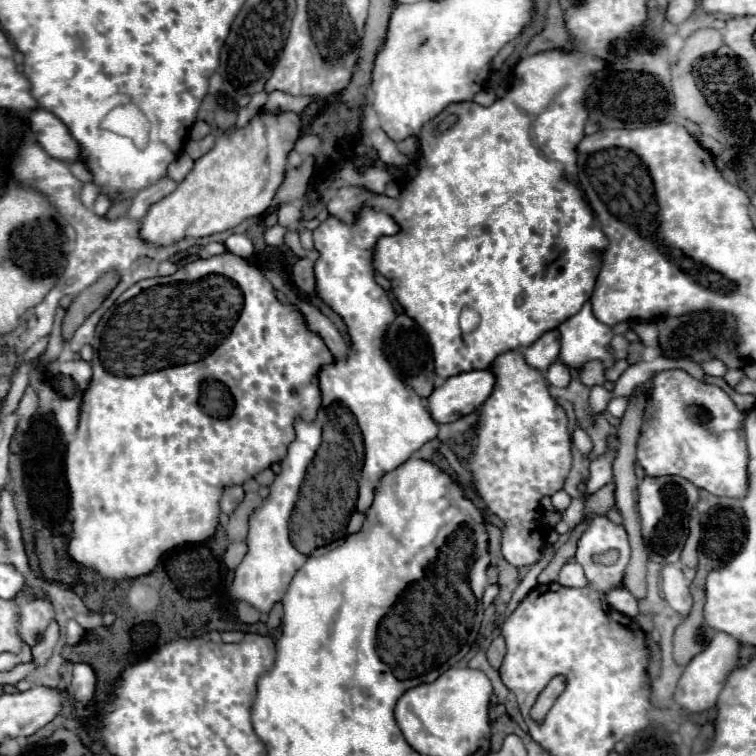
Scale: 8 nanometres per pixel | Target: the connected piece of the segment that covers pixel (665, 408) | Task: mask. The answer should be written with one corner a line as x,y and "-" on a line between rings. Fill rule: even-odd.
682,369
656,373
638,437
638,463
650,477
680,475
712,495
744,499
748,493
744,413
718,385
698,381

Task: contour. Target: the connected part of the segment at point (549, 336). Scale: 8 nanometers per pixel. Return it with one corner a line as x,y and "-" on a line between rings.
556,329
544,333
538,341
522,349
526,363
538,371
546,371
560,355
560,333

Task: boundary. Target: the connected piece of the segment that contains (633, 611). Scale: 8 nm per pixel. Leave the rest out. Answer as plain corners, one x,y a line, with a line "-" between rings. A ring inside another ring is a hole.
618,587
612,589
608,595
608,603
616,609
622,611
628,617
636,617
638,615
638,601
634,599
634,595
626,589
626,587

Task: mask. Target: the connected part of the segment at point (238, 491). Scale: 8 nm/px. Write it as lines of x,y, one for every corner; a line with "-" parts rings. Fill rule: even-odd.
234,485
234,487
226,487
224,489
224,495
222,495
222,501
220,501
220,509
222,513
226,515
232,515
234,509
238,507
238,503
244,499
244,489

